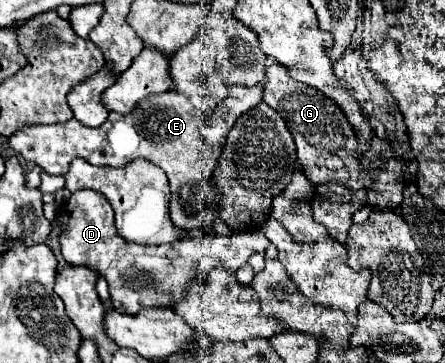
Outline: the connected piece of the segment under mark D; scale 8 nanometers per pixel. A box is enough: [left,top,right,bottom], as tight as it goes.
[57,191,269,315]

